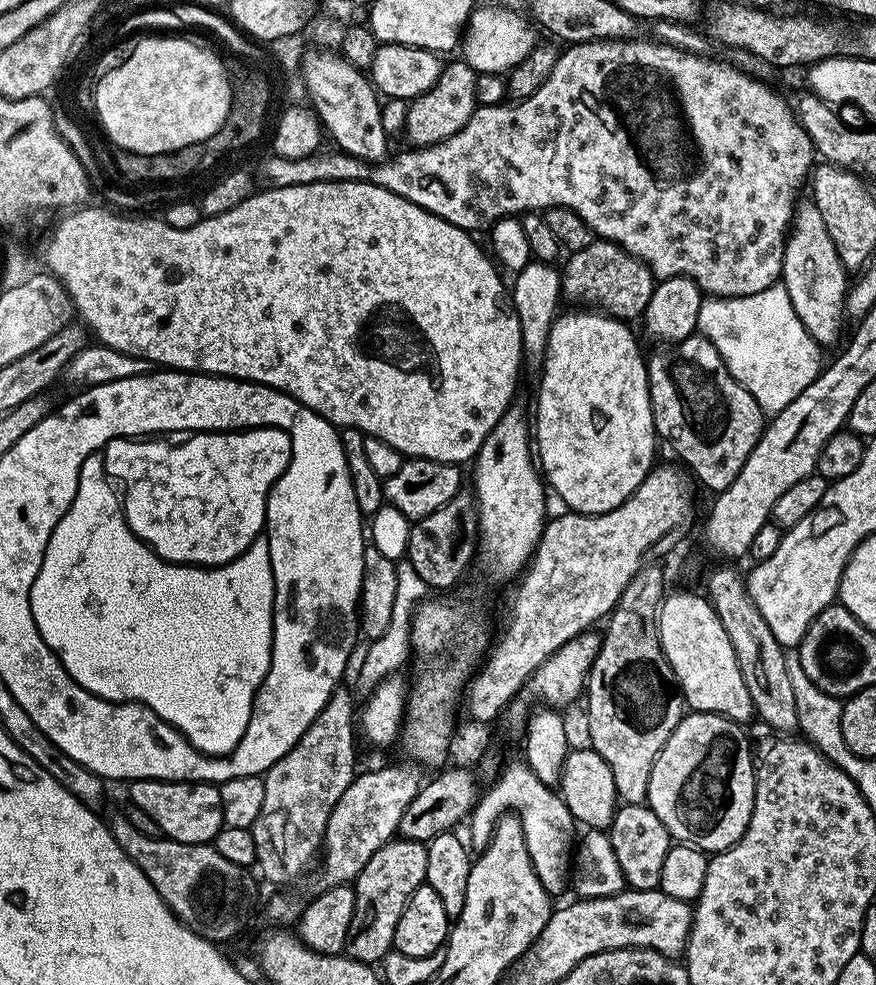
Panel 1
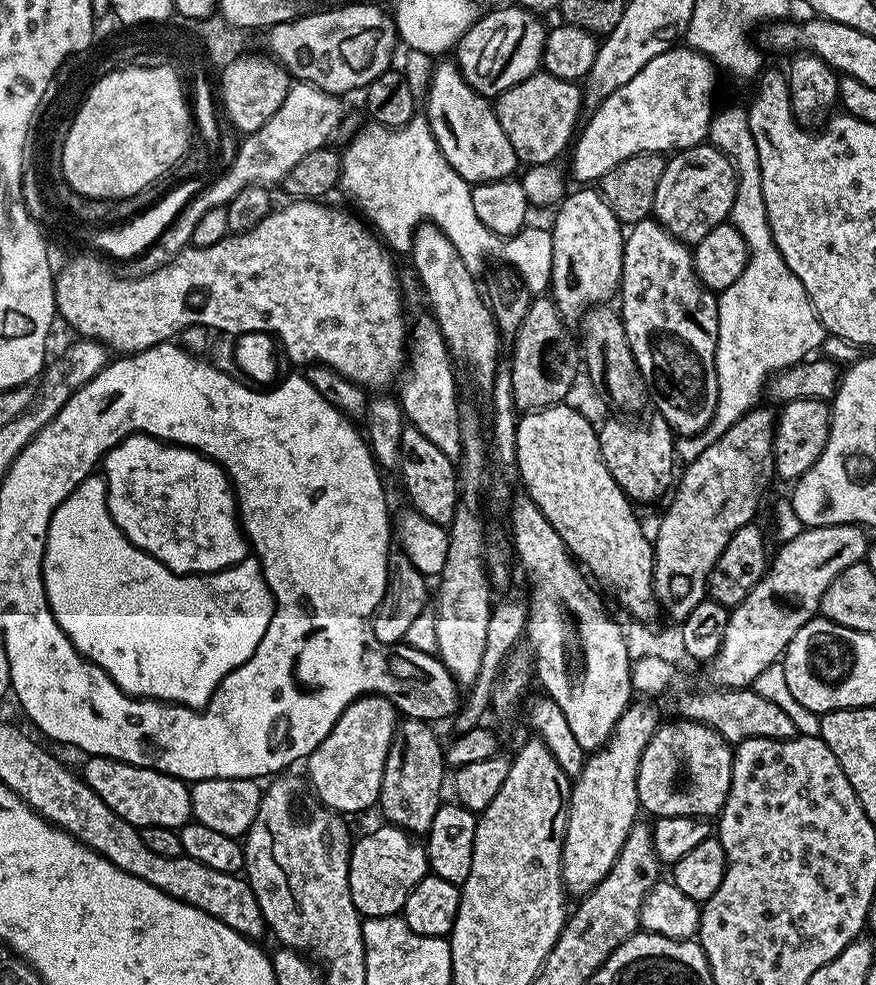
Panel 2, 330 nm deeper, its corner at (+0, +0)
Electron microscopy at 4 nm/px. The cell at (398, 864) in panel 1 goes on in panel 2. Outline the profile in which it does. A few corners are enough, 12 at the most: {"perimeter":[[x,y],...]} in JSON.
{"perimeter":[[399,722],[382,756],[378,808],[427,834],[446,784],[431,723]]}

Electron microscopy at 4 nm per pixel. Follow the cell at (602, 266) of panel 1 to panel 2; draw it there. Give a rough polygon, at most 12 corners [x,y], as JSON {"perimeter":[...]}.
{"perimeter":[[707,142],[667,157],[652,216],[695,246],[731,217],[736,171]]}

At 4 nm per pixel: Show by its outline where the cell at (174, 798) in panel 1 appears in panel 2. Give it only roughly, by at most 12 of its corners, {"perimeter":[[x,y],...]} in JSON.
{"perimeter":[[108,756],[82,778],[137,830],[192,820],[189,785]]}

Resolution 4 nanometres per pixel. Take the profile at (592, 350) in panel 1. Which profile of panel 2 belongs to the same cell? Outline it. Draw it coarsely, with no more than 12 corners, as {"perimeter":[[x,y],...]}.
{"perimeter":[[599,191],[550,224],[550,295],[579,321],[620,286],[625,233]]}

